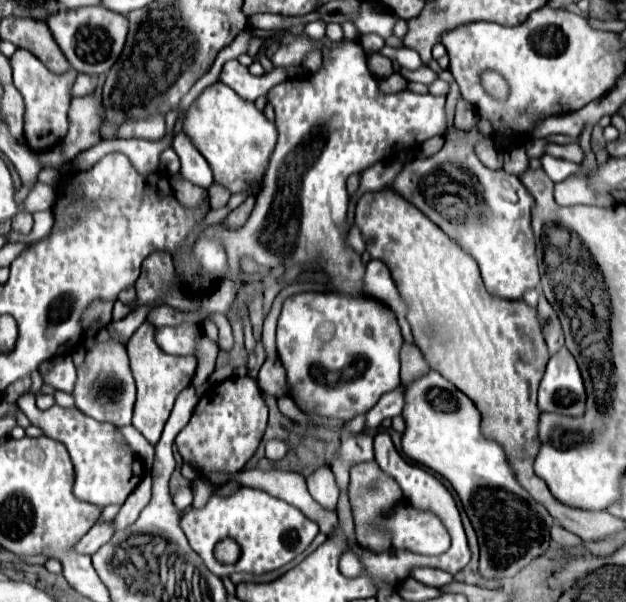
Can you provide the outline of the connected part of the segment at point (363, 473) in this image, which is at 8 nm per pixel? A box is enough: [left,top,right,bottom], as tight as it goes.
[348,460,402,552]

